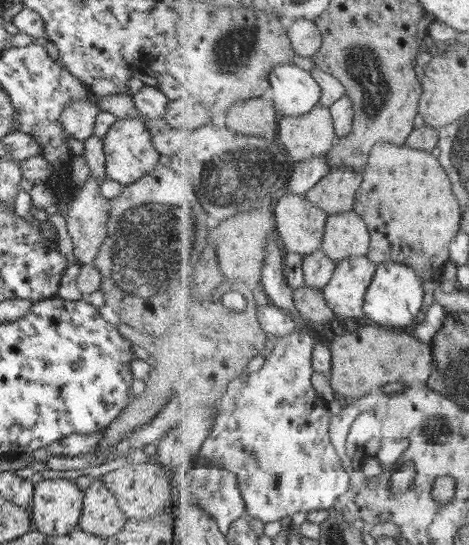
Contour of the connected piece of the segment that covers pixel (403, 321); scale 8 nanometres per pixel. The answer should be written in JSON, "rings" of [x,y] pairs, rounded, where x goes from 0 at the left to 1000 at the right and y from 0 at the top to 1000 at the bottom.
{"rings":[[[819,481],[806,488],[793,523],[778,543],[778,582],[817,598],[872,604],[885,598],[906,571],[902,512],[874,488]]]}

